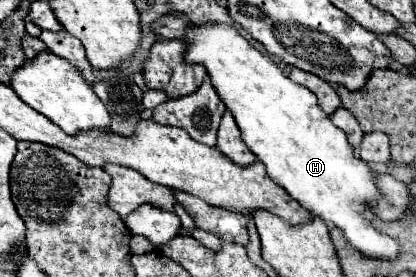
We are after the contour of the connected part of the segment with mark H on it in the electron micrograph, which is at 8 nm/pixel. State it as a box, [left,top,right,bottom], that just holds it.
[184,23,400,261]

